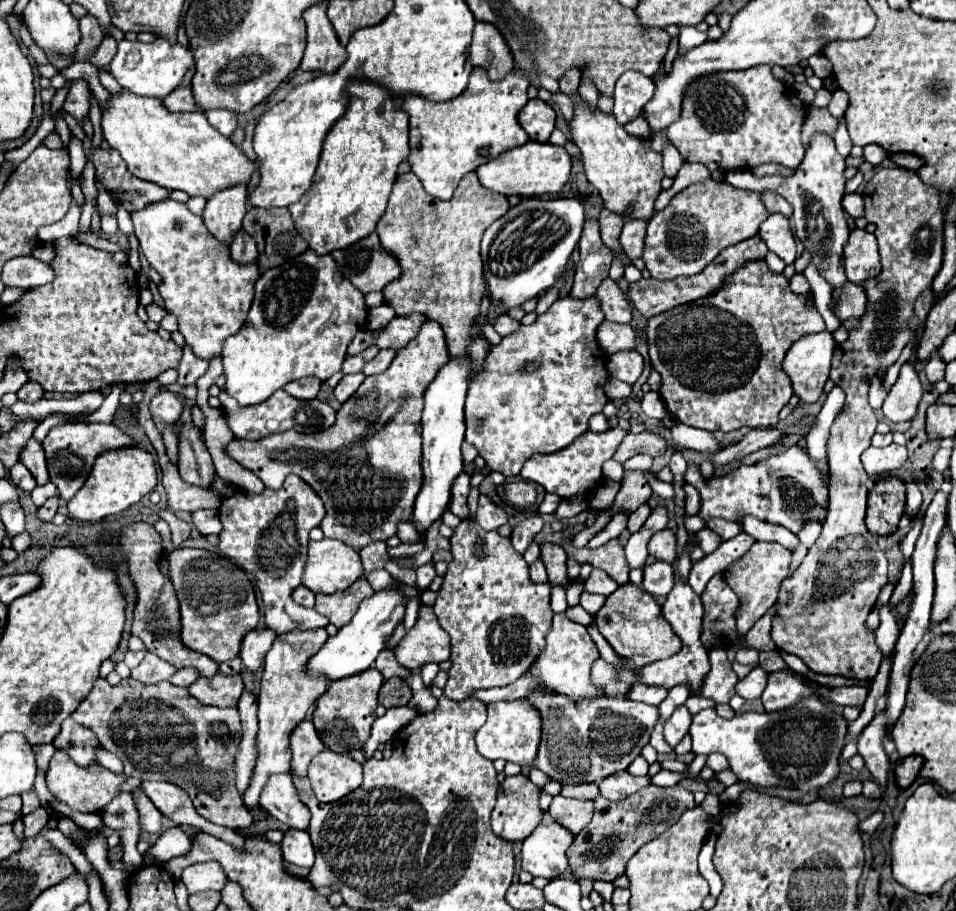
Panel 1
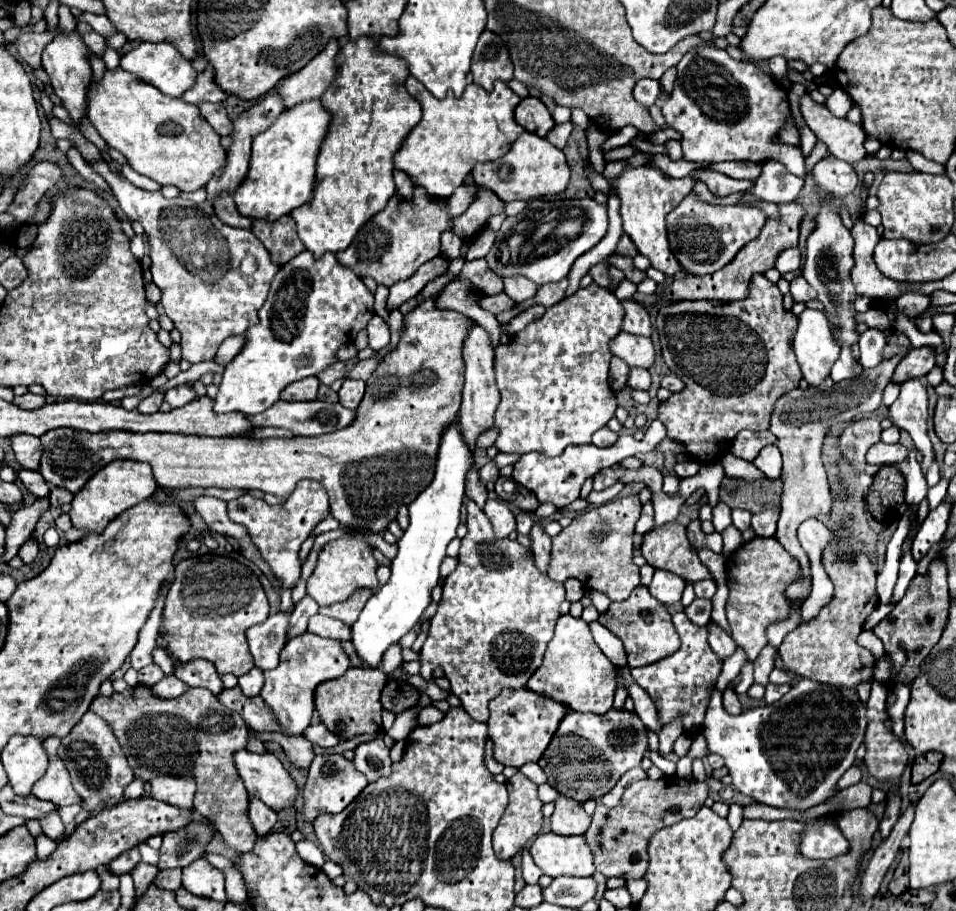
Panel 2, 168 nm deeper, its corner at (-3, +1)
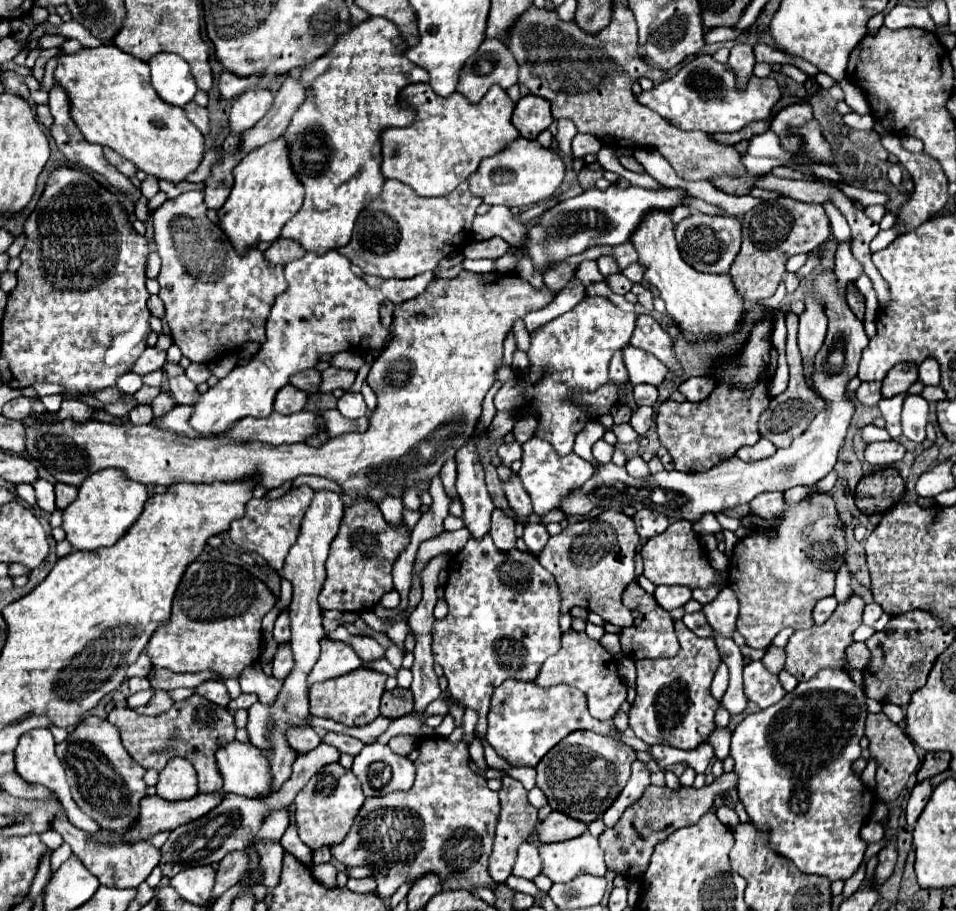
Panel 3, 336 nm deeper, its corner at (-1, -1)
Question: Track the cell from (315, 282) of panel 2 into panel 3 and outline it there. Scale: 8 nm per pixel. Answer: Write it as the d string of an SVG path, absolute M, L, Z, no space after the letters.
M337 251L325 255L307 253L299 261L285 265L285 279L289 289L275 301L267 321L267 341L259 353L245 365L235 367L215 387L199 397L191 415L191 427L201 435L227 433L239 419L267 417L273 411L277 391L289 383L293 373L311 369L321 355L333 355L347 349L361 349L367 341L367 351L379 355L389 331L381 325L379 305L384 300L394 304L417 297L433 273L423 273L411 279L387 279L381 287L369 287L361 277L353 275L347 257Z

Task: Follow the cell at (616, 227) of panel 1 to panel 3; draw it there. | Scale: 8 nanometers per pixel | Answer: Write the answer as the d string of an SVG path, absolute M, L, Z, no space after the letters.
M635 283L631 291L637 295L639 305L643 305L647 311L653 311L653 295L651 295L651 291L647 291L647 289L645 289L643 285L639 285L639 283Z

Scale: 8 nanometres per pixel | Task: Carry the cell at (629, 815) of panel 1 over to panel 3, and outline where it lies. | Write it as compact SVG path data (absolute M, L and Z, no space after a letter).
M731 771L731 773L723 773L711 785L705 785L701 789L681 787L679 791L671 791L669 787L655 787L655 785L647 787L643 797L623 813L617 827L605 829L605 833L599 837L599 845L605 853L607 867L625 877L629 877L629 873L633 871L633 879L643 875L645 869L649 867L649 859L653 855L655 845L667 839L667 835L675 833L677 829L695 825L711 809L715 795L733 789L735 783L737 783L737 775Z

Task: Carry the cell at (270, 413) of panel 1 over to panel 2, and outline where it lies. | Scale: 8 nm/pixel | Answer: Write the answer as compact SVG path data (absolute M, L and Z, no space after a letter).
M279 399L275 405L271 405L265 413L249 417L253 425L257 427L285 427L293 435L323 435L329 431L343 429L355 419L355 411L345 409L341 403L325 403L325 401L283 401Z

